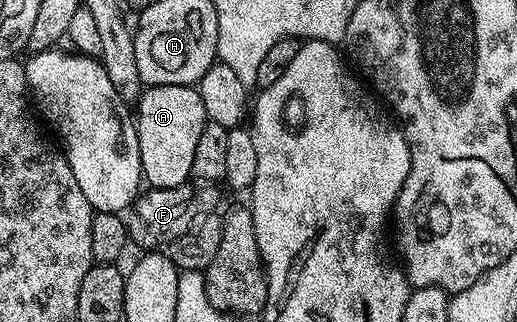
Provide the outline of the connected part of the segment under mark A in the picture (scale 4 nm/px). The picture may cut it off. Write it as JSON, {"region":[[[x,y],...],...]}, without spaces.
{"region":[[[188,84],[149,86],[142,91],[135,101],[135,123],[141,174],[149,188],[174,188],[192,177],[191,162],[195,158],[195,146],[206,122],[203,98],[196,87]]]}

